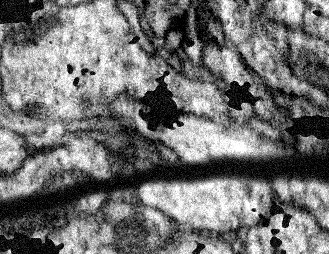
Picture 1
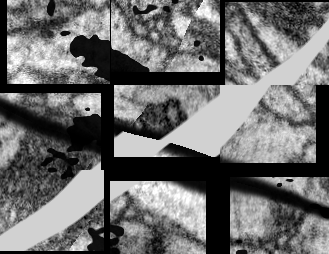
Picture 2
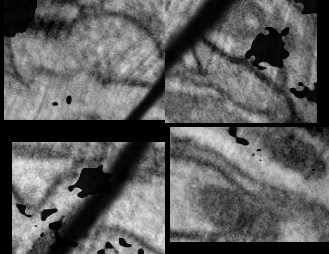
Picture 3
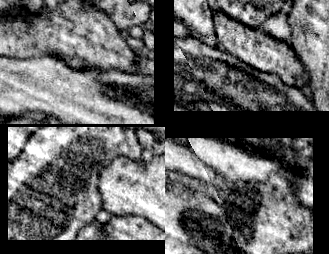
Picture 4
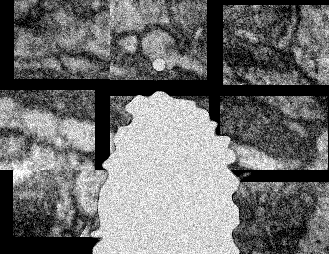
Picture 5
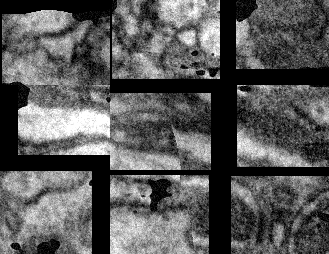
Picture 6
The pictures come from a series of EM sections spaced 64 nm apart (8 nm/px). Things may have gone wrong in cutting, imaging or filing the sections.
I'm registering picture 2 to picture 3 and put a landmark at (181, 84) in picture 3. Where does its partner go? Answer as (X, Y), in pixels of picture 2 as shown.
(212, 58)

